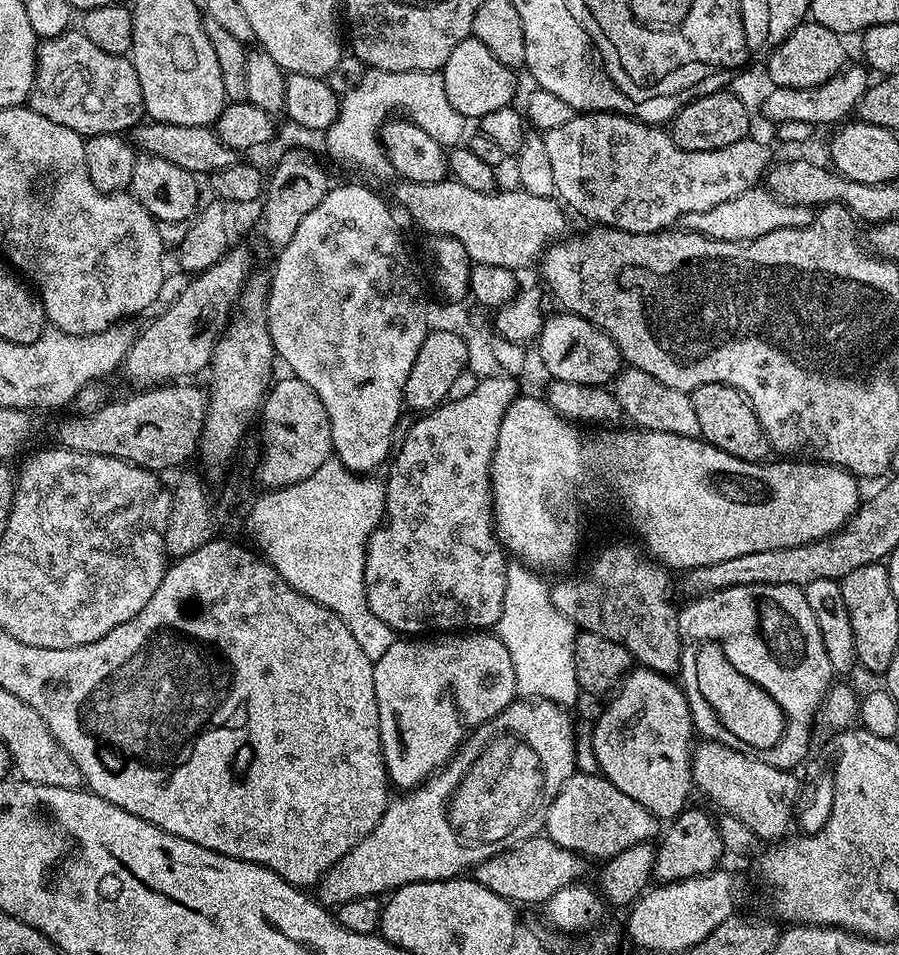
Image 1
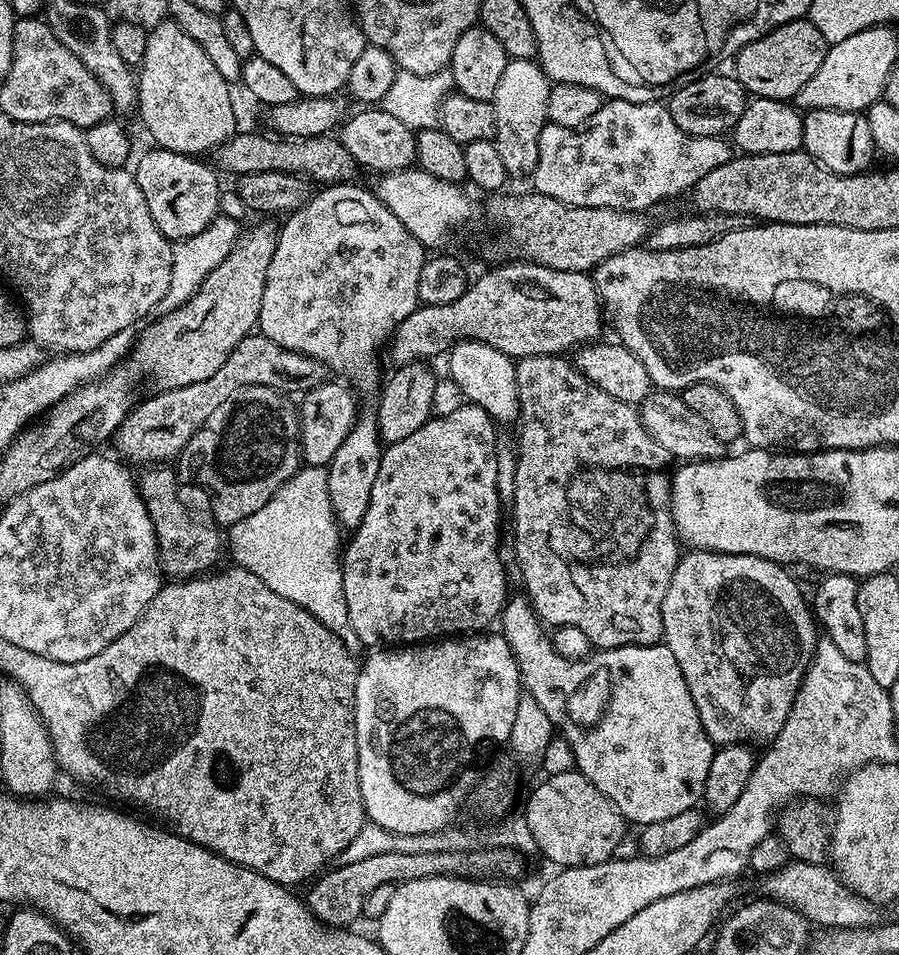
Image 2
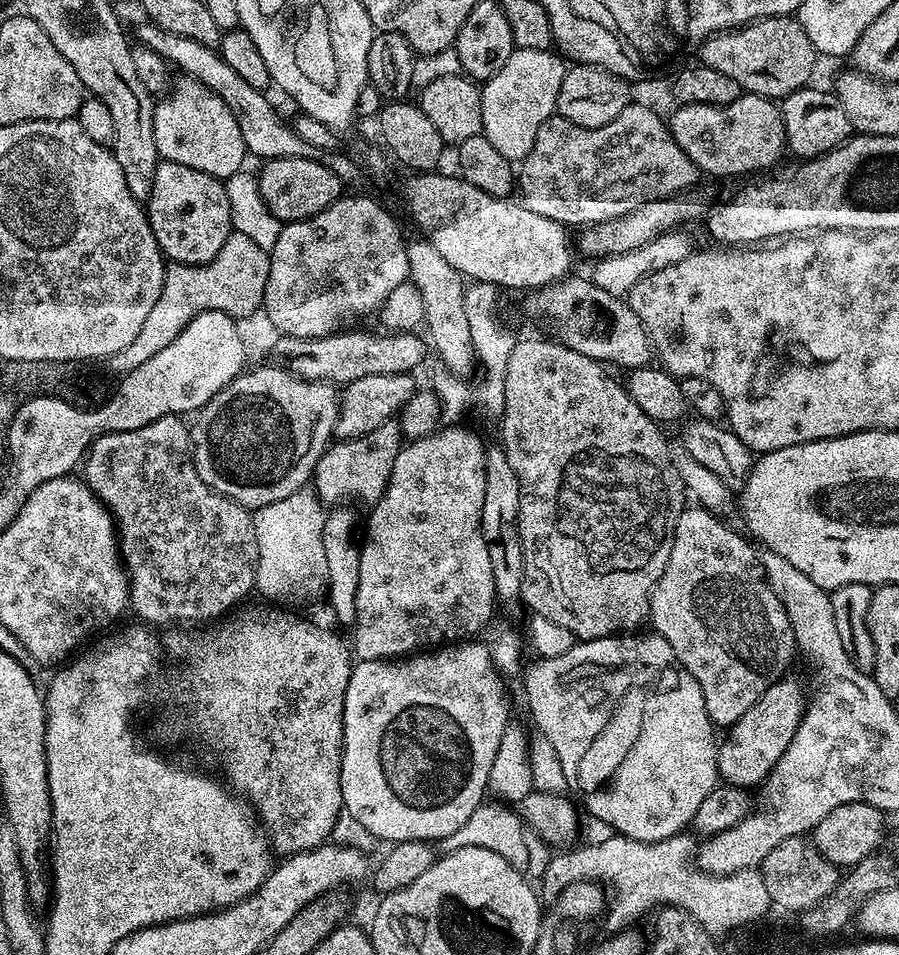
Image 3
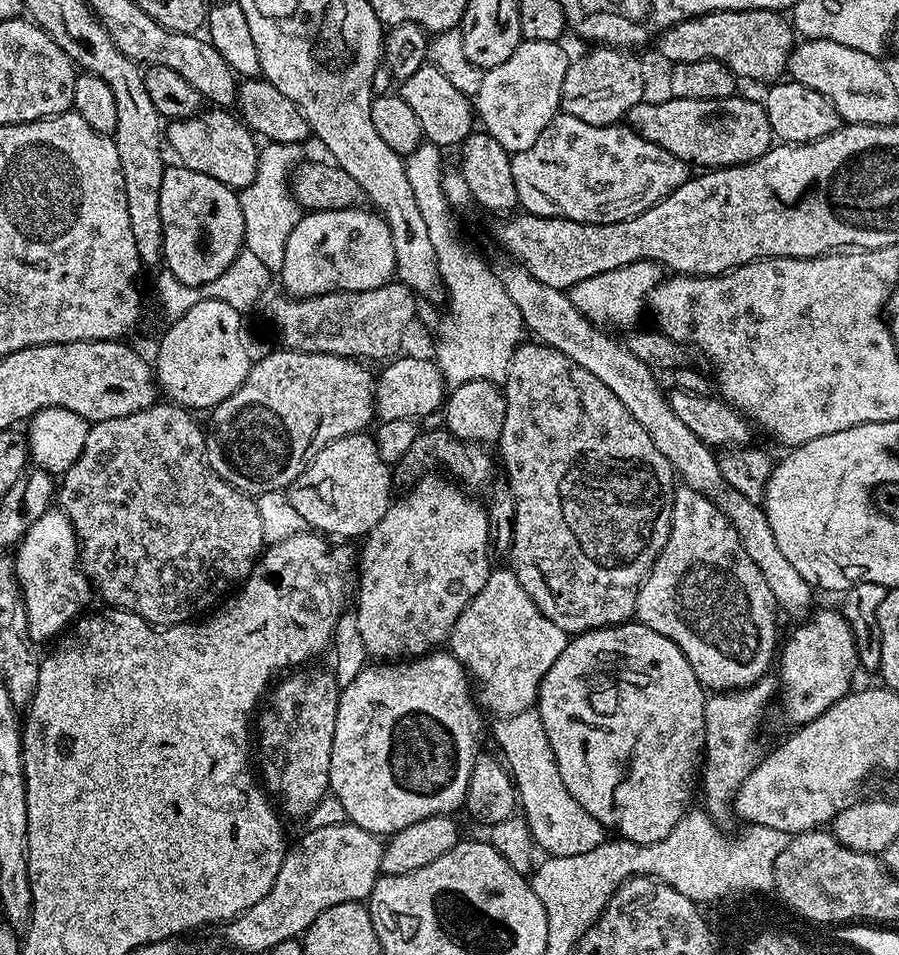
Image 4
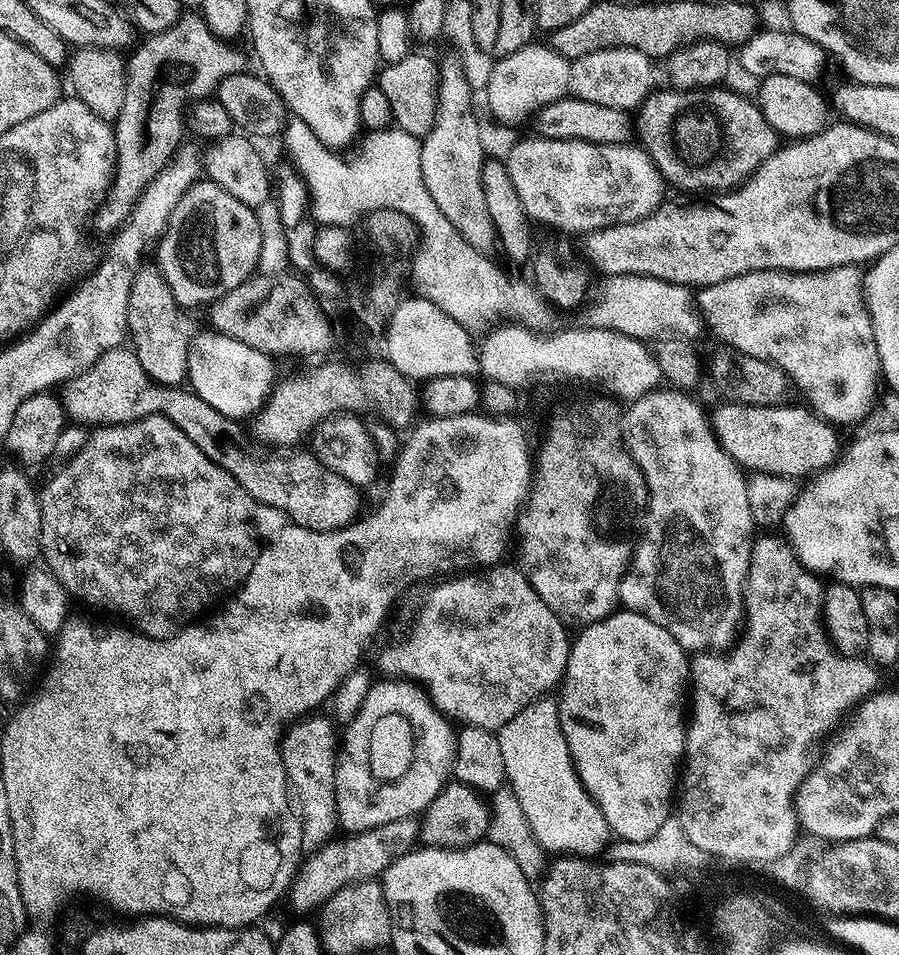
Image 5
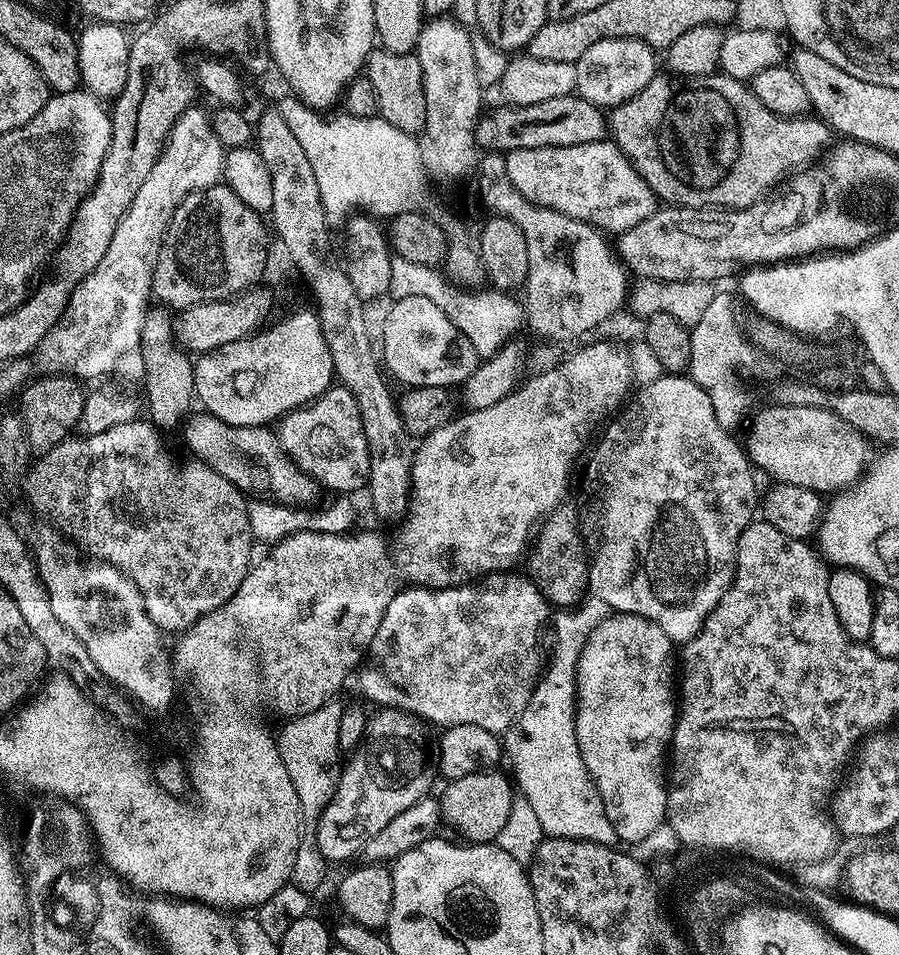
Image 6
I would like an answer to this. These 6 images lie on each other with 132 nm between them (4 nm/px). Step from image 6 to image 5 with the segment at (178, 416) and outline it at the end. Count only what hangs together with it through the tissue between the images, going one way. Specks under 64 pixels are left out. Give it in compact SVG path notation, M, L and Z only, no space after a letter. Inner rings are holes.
M141 263L136 269L128 299L128 336L142 370L159 384L180 386L188 374L188 351L194 327L183 316L182 305L174 298L166 278L155 263Z

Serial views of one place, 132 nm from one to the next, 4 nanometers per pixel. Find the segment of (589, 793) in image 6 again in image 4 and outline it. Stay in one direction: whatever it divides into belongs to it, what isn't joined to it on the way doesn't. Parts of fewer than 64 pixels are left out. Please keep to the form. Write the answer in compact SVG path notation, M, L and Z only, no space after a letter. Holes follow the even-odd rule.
M539 711L501 716L496 722L492 732L500 747L499 755L511 773L522 817L532 832L535 847L545 848L548 856L586 854L586 850L594 850L594 846L605 840L606 829L586 814L582 806L574 802L574 794L566 790L566 782L562 782L562 774L558 774L558 762L554 758L554 750L550 750L550 738L546 738L546 726L542 726Z

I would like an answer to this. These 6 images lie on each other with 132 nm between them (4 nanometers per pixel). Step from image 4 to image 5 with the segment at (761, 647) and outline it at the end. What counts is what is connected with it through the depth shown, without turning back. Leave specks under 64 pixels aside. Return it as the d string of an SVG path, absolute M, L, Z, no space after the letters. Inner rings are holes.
M671 386L661 387L659 390L653 390L651 392L646 393L642 398L638 398L637 400L631 401L627 405L626 411L622 416L622 423L624 426L624 444L628 451L631 453L632 457L634 457L635 462L640 467L640 472L644 475L644 480L648 483L648 493L650 495L649 502L646 506L647 514L646 520L648 516L648 529L644 532L644 537L639 537L638 543L635 545L634 551L632 553L632 563L629 564L627 572L625 572L624 577L622 578L622 582L620 583L620 604L623 605L627 611L637 612L638 614L642 614L646 618L650 618L650 622L655 622L658 626L662 626L662 630L666 630L666 634L670 634L674 637L678 643L684 648L685 652L689 654L704 654L709 650L728 650L733 647L737 643L738 637L742 632L742 621L745 619L746 613L744 611L744 584L748 581L748 568L752 562L752 542L754 539L754 525L752 522L752 515L750 514L750 502L746 498L746 486L748 485L748 481L746 479L745 469L741 468L740 465L735 464L730 458L730 454L726 454L723 450L720 449L720 444L716 440L715 434L712 433L712 425L710 423L709 417L706 415L706 408L704 412L704 408L699 404L696 400L691 400L693 397L689 395L689 393L679 391Z

